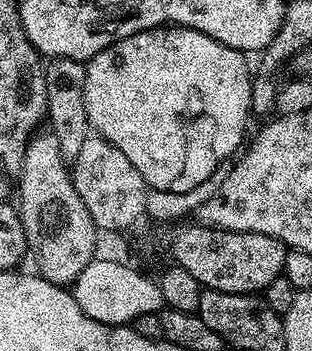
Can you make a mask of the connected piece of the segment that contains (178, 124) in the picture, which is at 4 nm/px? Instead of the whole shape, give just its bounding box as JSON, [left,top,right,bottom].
[85,24,253,194]

